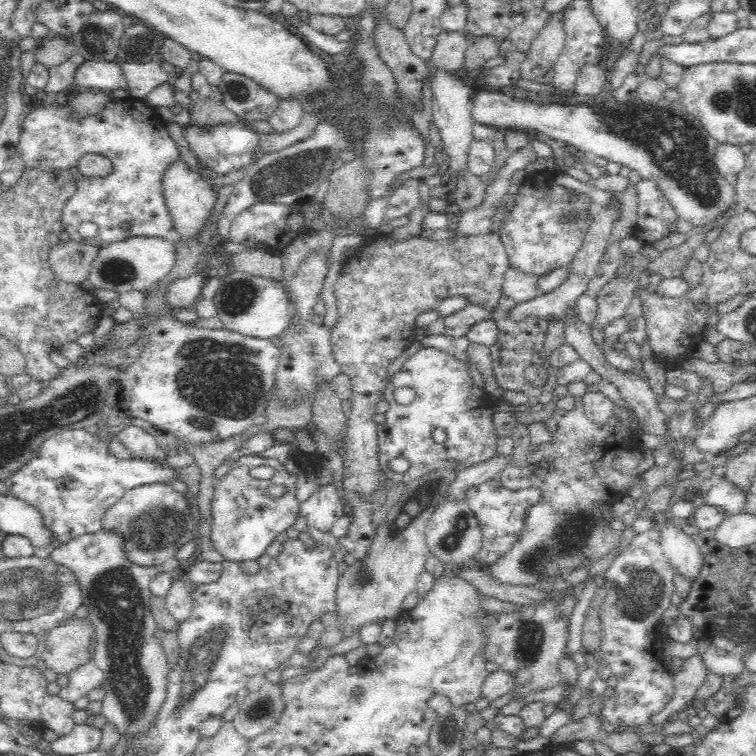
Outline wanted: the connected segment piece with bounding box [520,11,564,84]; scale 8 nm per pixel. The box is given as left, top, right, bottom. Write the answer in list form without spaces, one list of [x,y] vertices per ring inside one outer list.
[[[561,11],[551,13],[551,20],[532,41],[528,56],[520,66],[520,78],[551,84],[554,76],[554,63],[564,46],[564,27],[560,21]]]

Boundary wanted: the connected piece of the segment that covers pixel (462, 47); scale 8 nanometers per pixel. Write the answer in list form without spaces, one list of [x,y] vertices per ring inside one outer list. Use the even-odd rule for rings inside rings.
[[[444,31],[437,36],[437,43],[430,56],[429,64],[436,68],[458,70],[462,68],[469,35],[463,31]]]

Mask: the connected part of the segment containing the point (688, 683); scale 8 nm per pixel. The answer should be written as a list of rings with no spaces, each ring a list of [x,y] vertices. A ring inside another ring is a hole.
[[[698,651],[691,657],[684,659],[680,670],[670,674],[675,690],[672,700],[659,713],[650,718],[642,732],[648,734],[650,731],[665,724],[668,716],[672,716],[674,712],[679,713],[688,704],[693,704],[694,694],[702,686],[702,682],[706,680],[708,672],[709,670],[702,663]]]

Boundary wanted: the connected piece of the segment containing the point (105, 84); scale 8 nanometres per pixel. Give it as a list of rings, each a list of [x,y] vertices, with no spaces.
[[[85,60],[74,72],[73,82],[80,87],[104,90],[109,93],[119,88],[127,90],[127,80],[119,63],[110,60]]]

